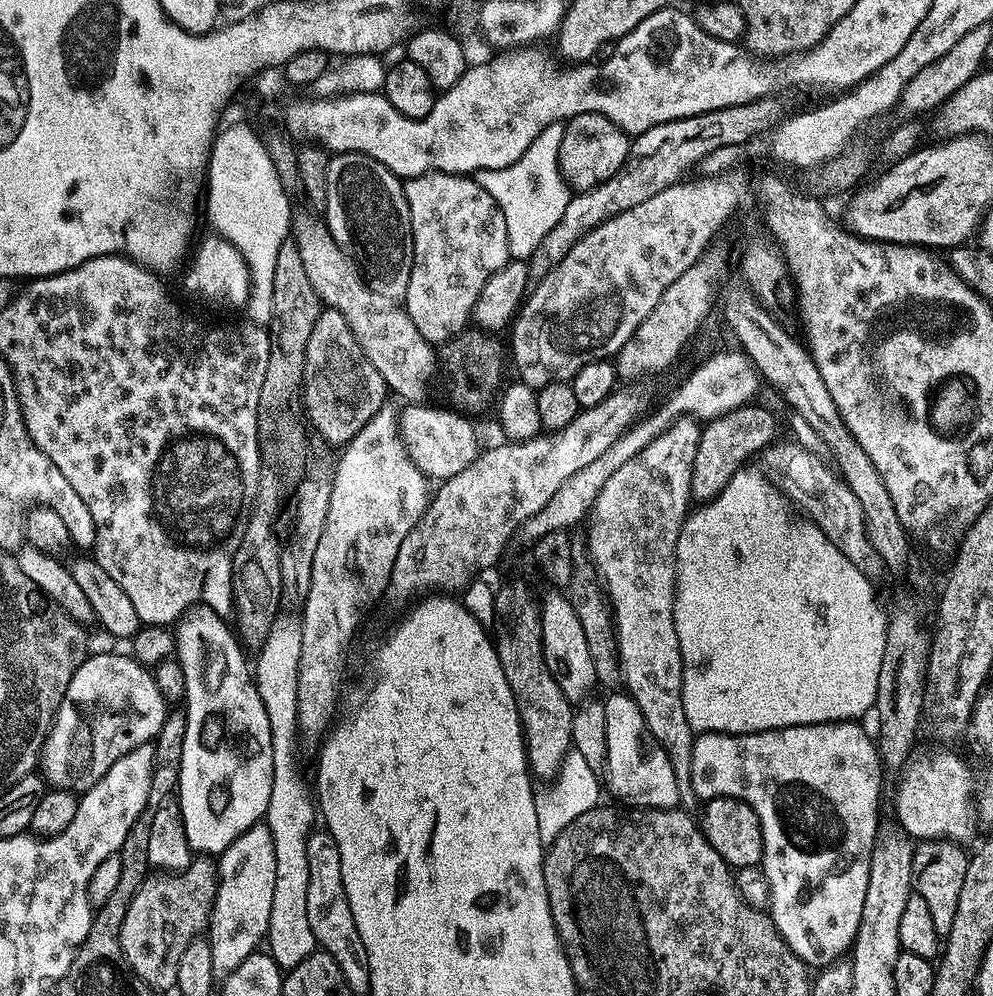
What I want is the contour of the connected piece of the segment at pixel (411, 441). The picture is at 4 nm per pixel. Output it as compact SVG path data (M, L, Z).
M408 402L403 405L398 416L400 438L404 449L418 470L436 482L449 480L454 474L466 470L470 462L478 454L476 448L476 432L467 415L461 414L451 407L431 408L428 402Z

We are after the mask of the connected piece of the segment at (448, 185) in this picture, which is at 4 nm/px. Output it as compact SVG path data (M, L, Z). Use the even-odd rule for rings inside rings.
M427 172L421 176L407 177L403 181L403 185L406 202L410 206L410 222L412 223L412 237L414 238L414 258L412 259L412 269L410 270L410 286L406 286L402 307L407 312L410 322L414 322L414 326L418 326L418 334L422 334L422 338L426 338L428 344L439 346L453 340L453 338L469 327L472 320L472 311L482 294L482 286L486 286L486 282L495 272L502 270L508 265L510 257L508 255L508 239L506 238L506 218L502 218L502 210L498 206L498 202L494 202L494 198L490 198L490 194L486 194L486 190L482 190L482 186L478 186L476 179L468 174Z

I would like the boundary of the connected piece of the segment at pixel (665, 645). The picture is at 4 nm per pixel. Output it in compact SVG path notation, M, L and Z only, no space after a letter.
M680 416L650 446L614 470L592 505L593 528L586 535L586 550L595 571L600 571L614 613L623 685L642 710L650 734L666 750L684 806L697 803L698 797L690 782L694 733L682 710L682 654L674 626L676 543L690 515L692 467L701 427L695 416Z

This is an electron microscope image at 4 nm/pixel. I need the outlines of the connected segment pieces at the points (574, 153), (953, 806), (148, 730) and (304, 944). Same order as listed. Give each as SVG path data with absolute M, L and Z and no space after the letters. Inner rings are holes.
M597 112L578 114L564 124L562 146L558 150L558 166L565 183L573 193L585 192L606 182L628 157L629 137L610 118Z
M936 748L933 752L924 752L917 760L905 759L899 769L900 781L896 784L896 816L899 824L909 837L923 842L947 838L953 842L965 842L972 836L972 816L974 820L974 791L972 792L972 772L964 765L964 760L956 752L947 752Z
M115 650L97 656L89 655L82 666L78 666L74 678L70 678L70 686L66 686L66 694L56 711L52 729L44 740L44 751L40 754L39 767L43 779L53 789L73 794L89 792L104 777L106 770L118 762L118 758L130 754L130 750L138 746L152 744L162 730L166 705L162 694L158 694L155 675L145 665L133 660L131 655L119 654Z
M292 616L279 617L274 626L271 627L270 634L267 635L266 642L262 648L255 653L256 664L254 660L254 679L256 681L256 689L262 698L262 706L266 706L266 718L270 718L270 742L272 743L272 757L274 758L274 770L272 771L272 785L270 786L270 802L266 813L266 823L270 834L274 838L274 902L270 906L270 922L268 923L268 935L266 937L266 948L270 953L272 961L281 968L287 970L298 966L298 962L302 962L309 954L317 951L318 945L314 938L314 930L310 930L310 918L306 918L306 890L310 883L310 866L306 866L306 842L314 831L314 825L318 820L318 808L314 803L313 797L304 790L303 784L296 777L296 748L298 749L298 729L296 727L296 718L298 716L298 658L302 648L302 632L299 621Z

